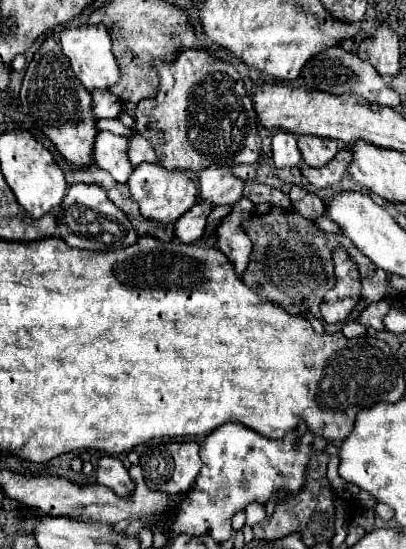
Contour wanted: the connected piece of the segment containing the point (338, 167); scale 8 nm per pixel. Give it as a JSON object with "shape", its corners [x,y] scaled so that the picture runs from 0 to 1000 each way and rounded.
{"shape":[[[837,273],[823,284],[823,291],[813,291],[808,302],[793,302],[793,306],[744,302],[744,321],[759,328],[759,335],[768,335],[778,342],[823,339],[823,335],[833,335],[842,328],[857,299],[862,299],[862,277],[857,273]]]}

